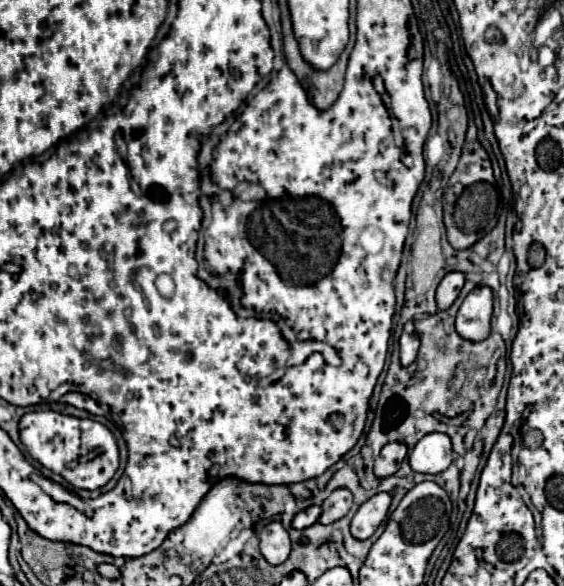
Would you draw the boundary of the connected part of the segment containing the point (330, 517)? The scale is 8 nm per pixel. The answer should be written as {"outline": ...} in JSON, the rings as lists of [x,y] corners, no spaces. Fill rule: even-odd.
{"outline":[[[346,488],[334,490],[334,492],[322,502],[320,522],[322,522],[322,524],[332,524],[332,522],[340,520],[342,516],[348,514],[350,506],[352,506],[352,492],[346,490]]]}

